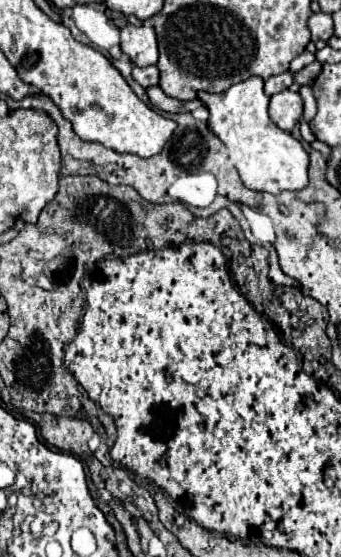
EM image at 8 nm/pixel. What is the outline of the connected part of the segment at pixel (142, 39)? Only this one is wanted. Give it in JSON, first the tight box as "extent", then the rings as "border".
{"extent":[121,22,157,66],"border":[[[147,22],[143,26],[127,24],[121,28],[121,50],[131,58],[135,66],[157,64],[157,40],[153,26]]]}

